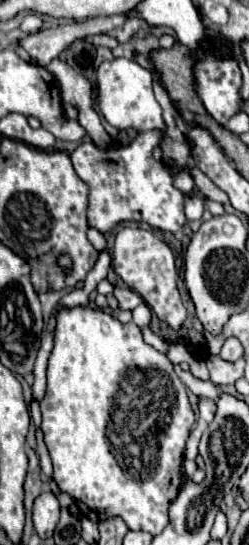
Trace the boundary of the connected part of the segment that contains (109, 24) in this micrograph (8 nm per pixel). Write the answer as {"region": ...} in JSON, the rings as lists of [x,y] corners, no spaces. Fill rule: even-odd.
{"region":[[[111,16],[111,18],[89,18],[85,22],[75,22],[67,26],[57,26],[49,30],[39,30],[37,34],[27,36],[19,44],[33,56],[39,66],[47,66],[53,58],[57,58],[71,42],[95,36],[101,32],[111,32],[113,28],[121,26],[127,16]]]}

